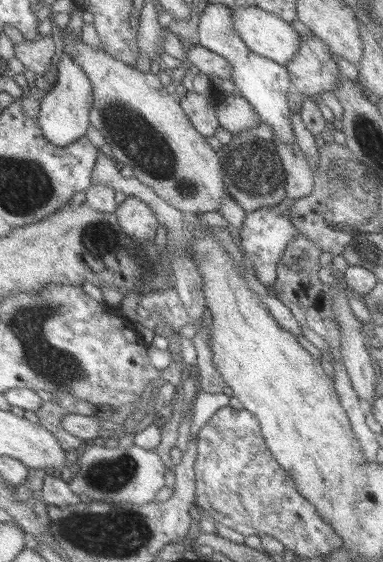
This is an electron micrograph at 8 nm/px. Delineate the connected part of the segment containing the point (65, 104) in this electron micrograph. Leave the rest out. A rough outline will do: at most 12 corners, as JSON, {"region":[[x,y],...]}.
{"region":[[63,52],[40,94],[44,140],[63,147],[89,127],[91,87]]}

